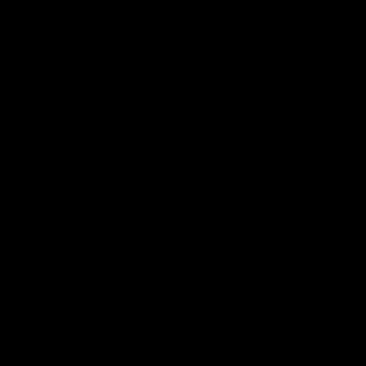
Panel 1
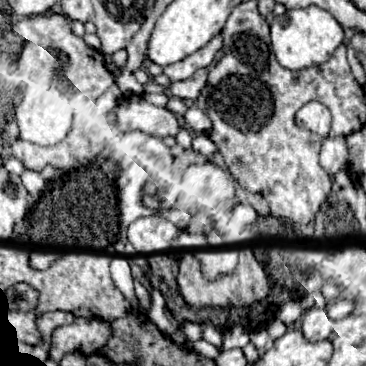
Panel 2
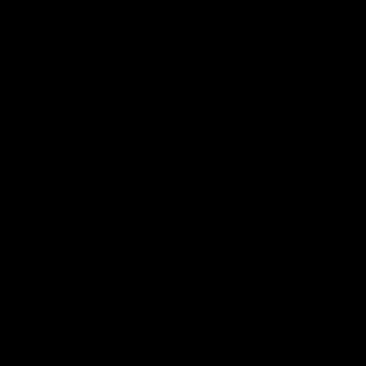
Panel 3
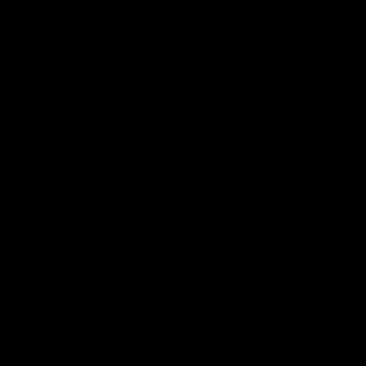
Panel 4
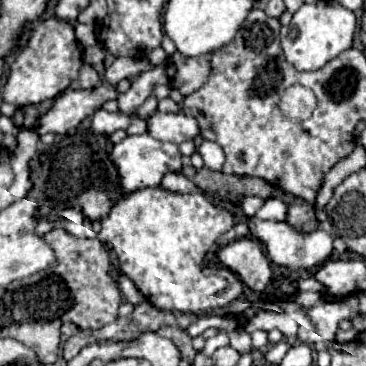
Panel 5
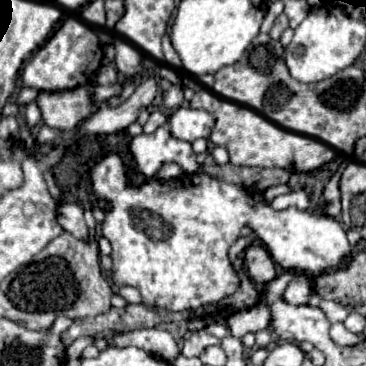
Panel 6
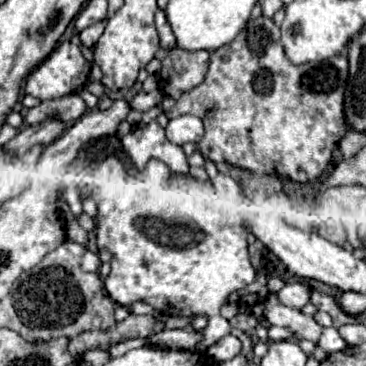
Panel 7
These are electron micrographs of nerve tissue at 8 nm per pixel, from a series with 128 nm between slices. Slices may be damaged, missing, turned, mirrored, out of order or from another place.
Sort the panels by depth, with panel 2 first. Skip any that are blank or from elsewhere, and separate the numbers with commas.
2, 5, 6, 7

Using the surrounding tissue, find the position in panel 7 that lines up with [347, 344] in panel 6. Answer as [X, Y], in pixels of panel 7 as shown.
[349, 345]

